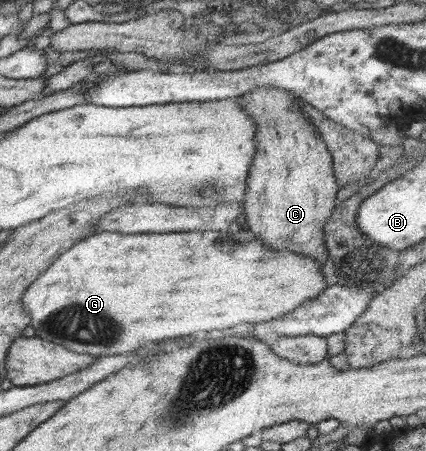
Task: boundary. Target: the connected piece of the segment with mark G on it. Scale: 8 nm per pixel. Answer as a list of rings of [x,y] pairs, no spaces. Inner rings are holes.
[[[240,229],[236,234],[222,232],[176,232],[176,234],[118,234],[118,232],[100,232],[92,234],[84,240],[80,240],[76,246],[72,246],[66,254],[62,254],[22,296],[24,308],[28,310],[30,316],[30,326],[36,330],[35,336],[44,340],[49,340],[54,344],[59,344],[72,352],[88,354],[92,356],[114,356],[126,354],[126,352],[136,352],[146,344],[154,344],[168,338],[180,338],[180,336],[192,336],[194,332],[212,332],[212,330],[232,329],[240,322],[250,322],[250,324],[260,324],[268,322],[274,318],[280,318],[287,312],[300,308],[303,302],[312,300],[328,287],[327,280],[323,276],[322,270],[318,268],[312,257],[289,251],[274,251],[264,248],[260,244],[260,239],[256,239],[249,230]]]

